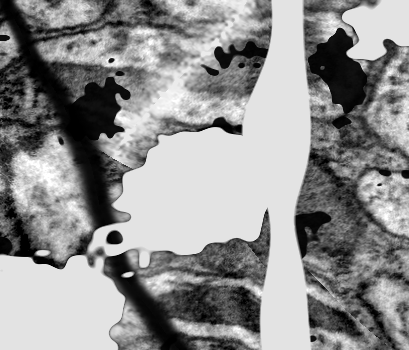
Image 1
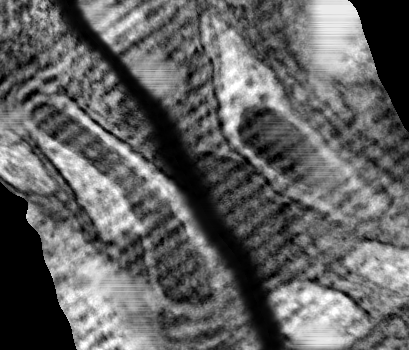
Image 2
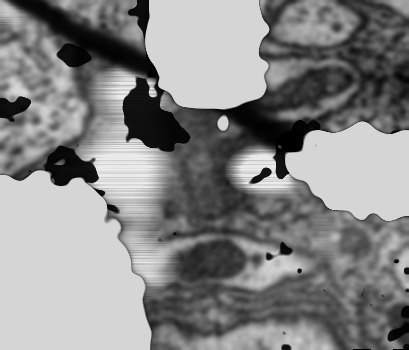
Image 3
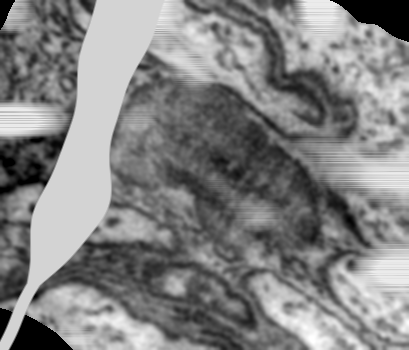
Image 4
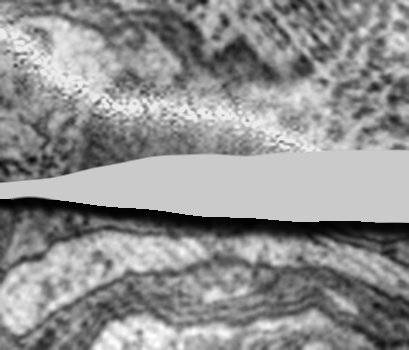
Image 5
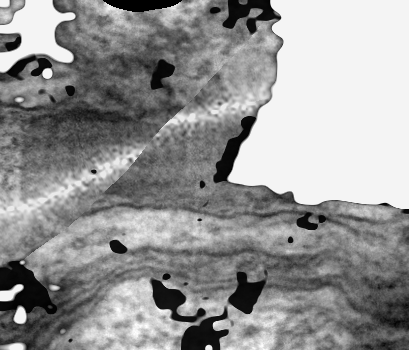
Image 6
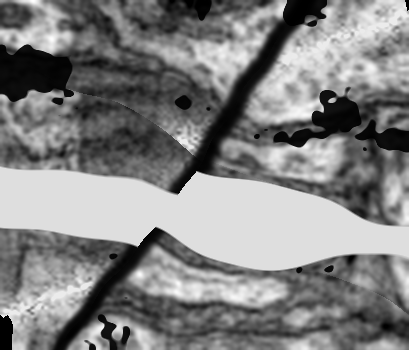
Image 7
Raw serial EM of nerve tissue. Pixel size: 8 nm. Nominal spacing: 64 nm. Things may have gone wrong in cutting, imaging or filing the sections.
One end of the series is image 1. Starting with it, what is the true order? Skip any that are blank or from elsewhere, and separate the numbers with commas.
1, 2, 3, 4, 5, 6, 7

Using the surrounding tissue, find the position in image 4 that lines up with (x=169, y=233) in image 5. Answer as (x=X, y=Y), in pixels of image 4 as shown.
(x=187, y=231)

